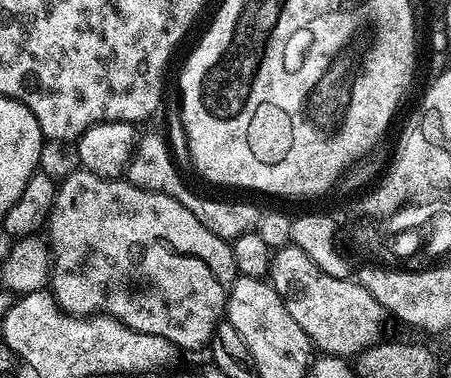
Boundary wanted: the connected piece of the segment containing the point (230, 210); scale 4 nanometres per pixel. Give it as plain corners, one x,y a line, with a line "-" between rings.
146,134
143,138
141,135
137,139
134,155
130,157
130,163
126,166
124,178
125,181
139,186
142,190
151,190
157,194
172,196
172,200
184,204
184,208
188,208
188,212
192,212
192,216
196,216
196,220
200,220
200,224
204,224
204,228
208,228
208,232
221,238
233,240
245,234
255,233
259,229
260,210
257,210
252,203
221,202
218,198
197,198
182,183
182,178
178,175
173,160
170,159
170,150
166,147
165,140
158,134

